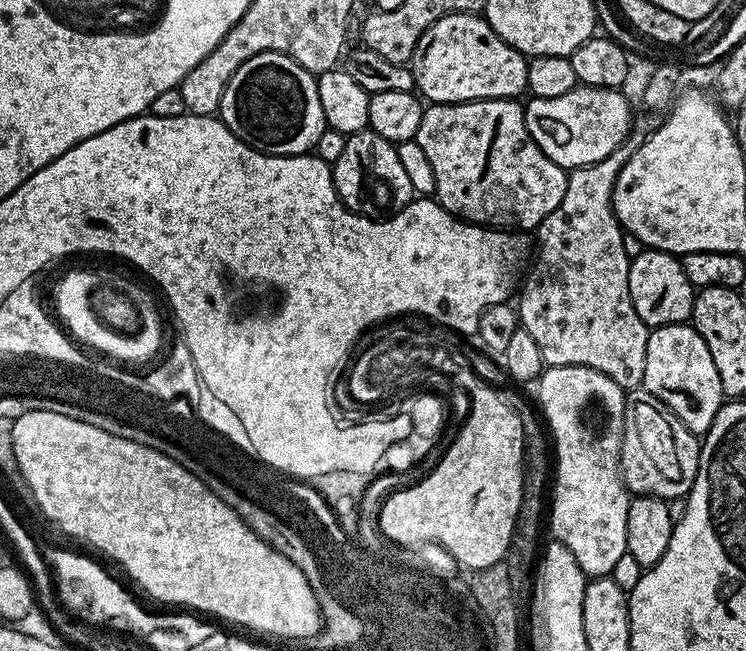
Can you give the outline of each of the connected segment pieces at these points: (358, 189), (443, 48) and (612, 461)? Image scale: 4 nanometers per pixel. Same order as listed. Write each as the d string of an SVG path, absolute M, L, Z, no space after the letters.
M365 130L351 133L344 141L338 162L331 165L338 198L345 208L359 216L387 218L401 212L414 199L410 178L396 153L396 144L376 132Z
M455 12L430 25L422 38L418 38L418 46L412 51L410 67L419 95L432 104L464 104L467 100L510 100L519 97L519 92L523 93L528 87L528 60L524 53L511 48L488 25L483 15L471 12Z
M548 366L540 373L538 385L540 384L540 404L544 407L544 416L548 419L548 428L552 431L552 440L556 443L556 472L554 468L554 480L556 476L556 493L550 496L550 516L552 512L552 536L555 543L566 546L570 554L574 554L574 559L578 561L578 566L582 566L584 575L589 578L599 578L611 576L614 565L622 554L628 551L626 542L626 518L628 517L628 506L630 503L630 493L624 487L624 477L620 475L620 438L624 434L624 401L626 399L625 389L618 386L606 374L598 370L590 370L586 366L558 366L557 368Z

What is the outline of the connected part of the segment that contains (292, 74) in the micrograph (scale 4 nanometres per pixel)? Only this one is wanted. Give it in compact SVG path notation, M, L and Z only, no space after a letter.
M281 52L254 54L254 58L242 62L242 66L234 70L234 78L226 82L218 116L238 139L258 152L269 152L271 156L302 156L311 153L326 127L322 102L318 102L316 76L294 62L294 58Z

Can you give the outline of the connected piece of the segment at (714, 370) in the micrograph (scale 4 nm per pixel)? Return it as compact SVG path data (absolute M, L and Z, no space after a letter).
M688 322L667 324L649 331L642 388L653 400L661 400L690 431L697 434L710 430L718 410L726 402L718 366L714 366L706 342Z

